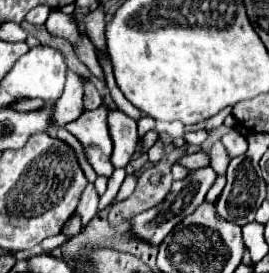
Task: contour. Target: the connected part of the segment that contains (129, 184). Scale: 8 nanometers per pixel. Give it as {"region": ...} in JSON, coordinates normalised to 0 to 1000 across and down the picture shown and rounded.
{"region":[[[498,634],[468,641],[468,656],[461,656],[461,670],[454,670],[454,685],[446,685],[439,714],[431,714],[431,736],[454,736],[454,729],[468,729],[468,722],[476,722],[476,714],[498,700],[506,670],[513,670],[513,648],[506,648]]]}

